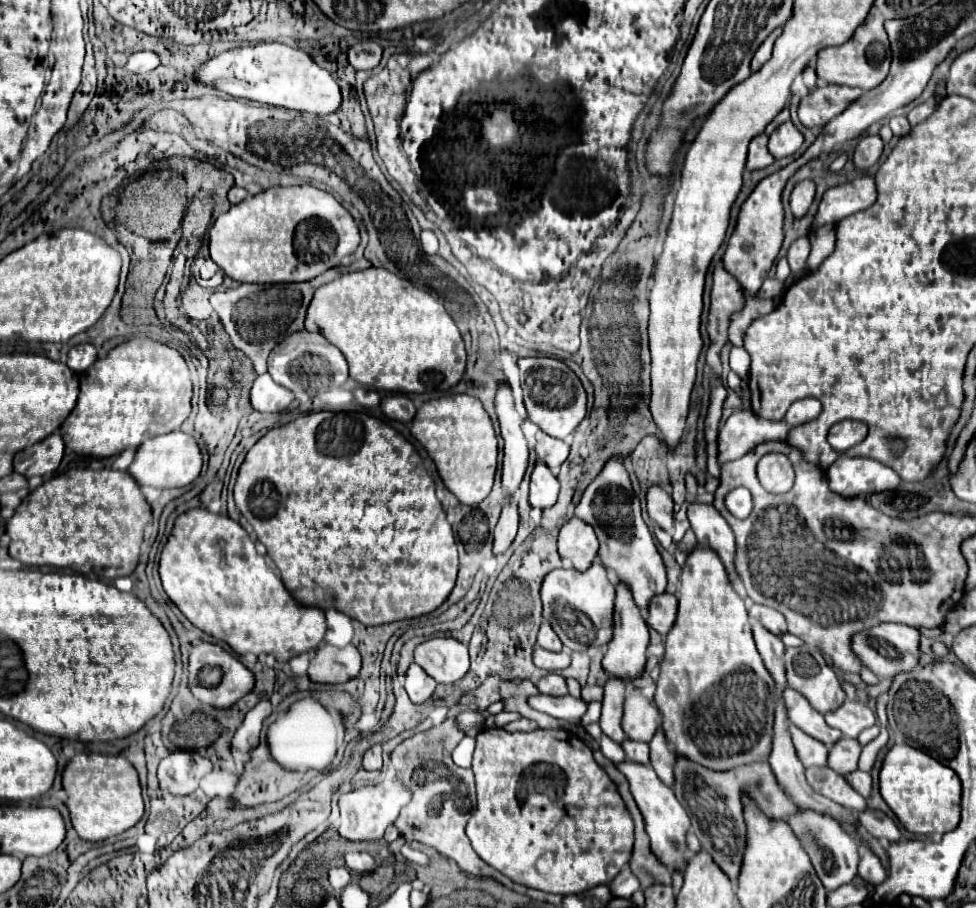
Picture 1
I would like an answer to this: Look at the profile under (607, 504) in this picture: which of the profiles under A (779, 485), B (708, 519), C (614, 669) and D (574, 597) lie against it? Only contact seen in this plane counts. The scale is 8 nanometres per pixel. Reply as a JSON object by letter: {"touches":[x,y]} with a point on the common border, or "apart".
{"A":"apart","B":"apart","C":{"touches":[628,588]},"D":{"touches":[602,564]}}

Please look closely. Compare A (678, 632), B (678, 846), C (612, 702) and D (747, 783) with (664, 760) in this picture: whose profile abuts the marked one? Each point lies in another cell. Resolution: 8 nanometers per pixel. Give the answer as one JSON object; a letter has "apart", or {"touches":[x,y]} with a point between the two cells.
{"A":{"touches":[664,733]},"B":{"touches":[658,774]},"C":"apart","D":{"touches":[672,770]}}

